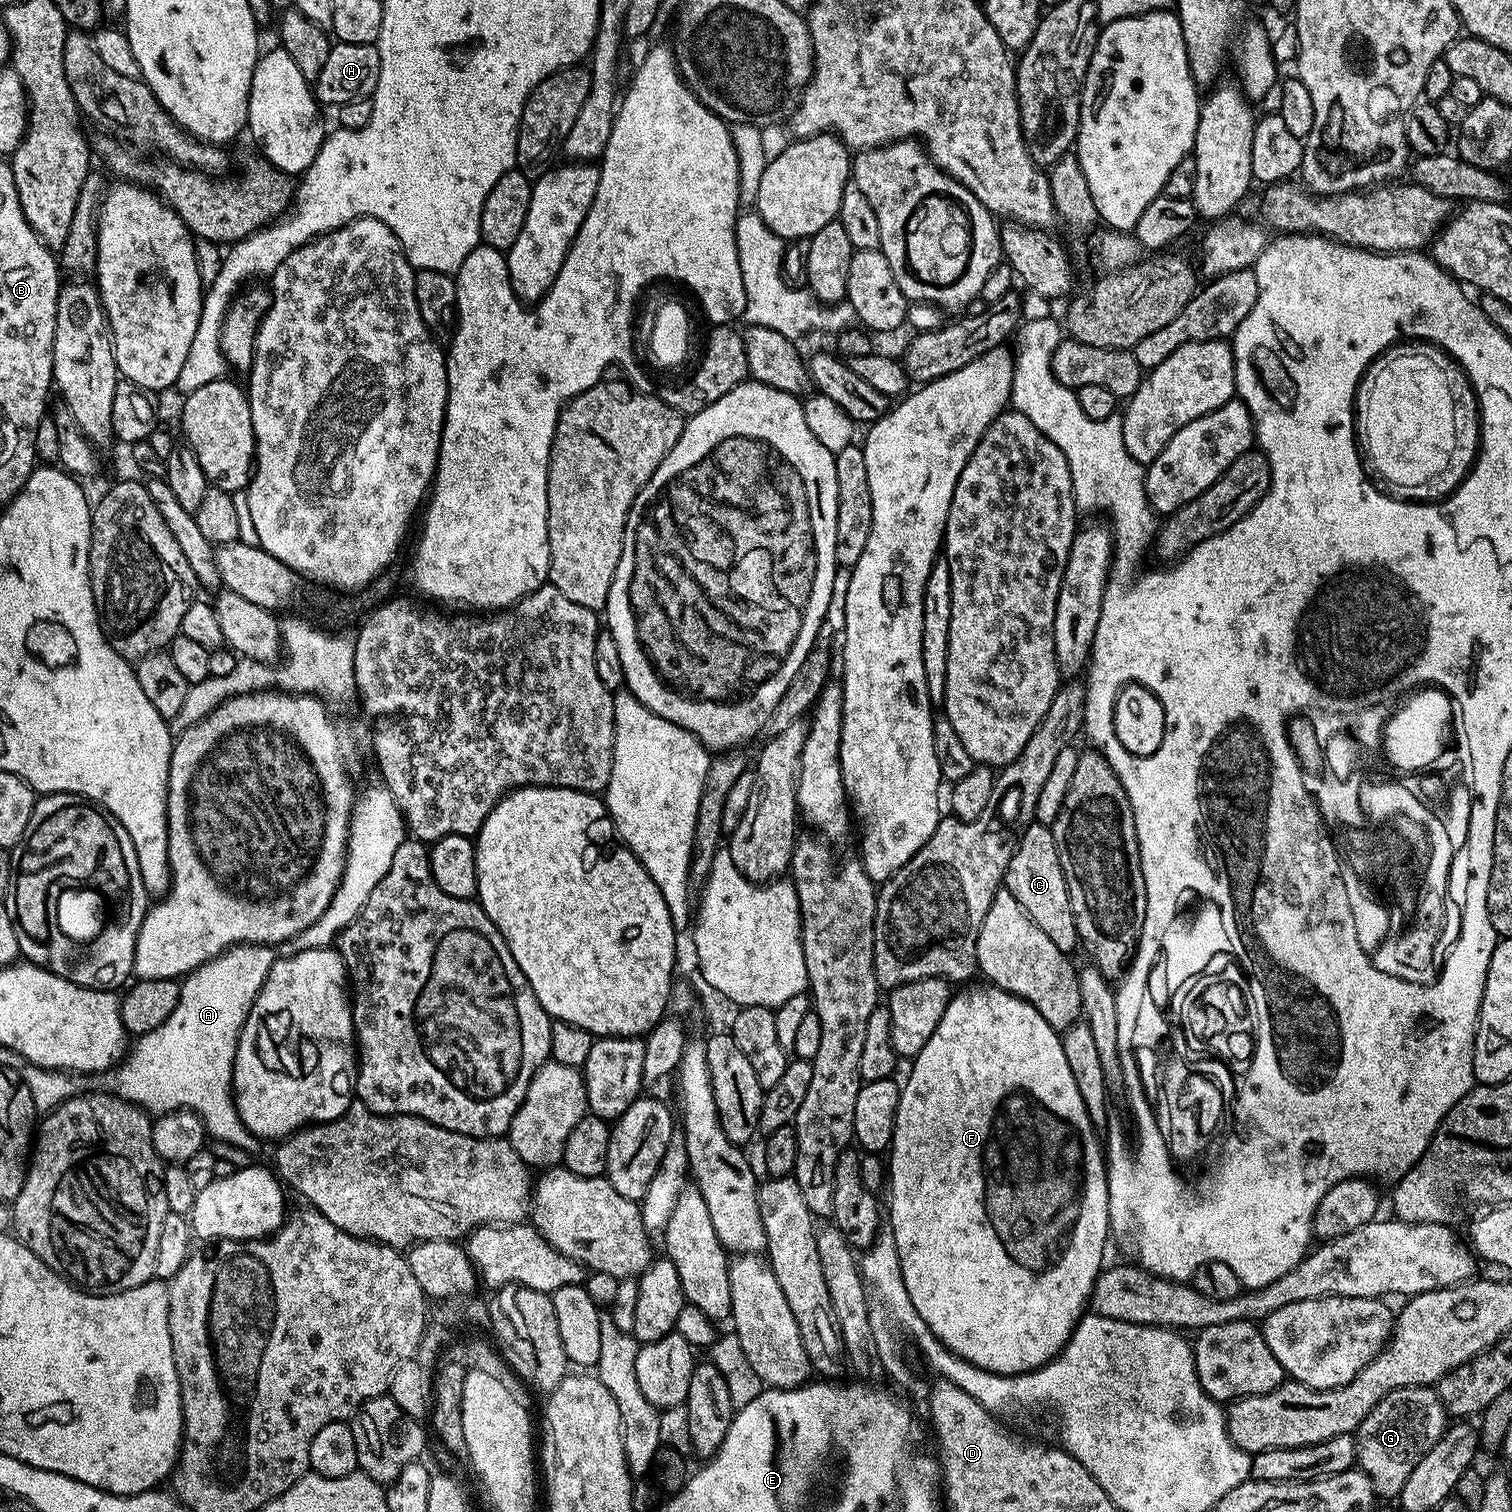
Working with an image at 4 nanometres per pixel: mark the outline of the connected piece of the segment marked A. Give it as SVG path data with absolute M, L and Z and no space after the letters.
M238 944L221 952L212 960L207 960L200 968L189 972L180 984L178 1006L174 1014L154 1030L150 1030L135 1041L136 1045L127 1049L126 1055L118 1067L111 1073L112 1088L115 1095L131 1104L138 1104L149 1114L163 1114L187 1110L195 1112L204 1124L209 1137L221 1140L240 1152L256 1152L262 1147L259 1136L255 1136L242 1122L236 1109L234 1089L232 1087L232 1067L236 1061L236 1047L240 1041L240 1032L248 1017L248 1011L260 987L266 982L268 971L277 960L275 947L266 944Z

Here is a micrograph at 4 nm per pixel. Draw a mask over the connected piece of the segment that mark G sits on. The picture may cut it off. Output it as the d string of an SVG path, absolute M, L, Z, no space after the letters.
M1432 1386L1399 1388L1370 1414L1356 1429L1356 1464L1359 1471L1365 1472L1379 1499L1395 1499L1410 1478L1411 1471L1418 1466L1423 1456L1442 1439L1449 1427L1450 1417L1440 1400L1440 1393Z

